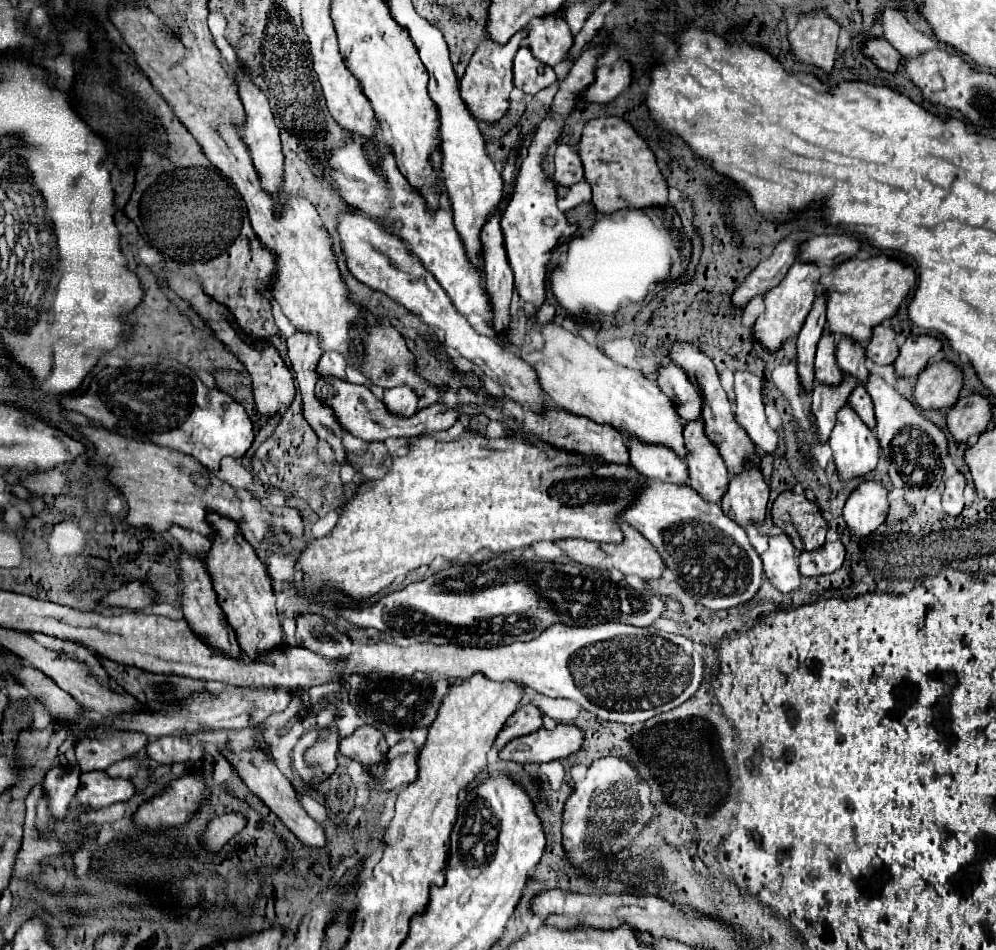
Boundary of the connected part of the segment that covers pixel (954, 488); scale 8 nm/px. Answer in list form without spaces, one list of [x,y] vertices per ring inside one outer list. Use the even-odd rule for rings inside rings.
[[[954,474],[950,480],[946,480],[946,488],[942,494],[942,510],[950,516],[958,516],[964,510],[964,476]]]

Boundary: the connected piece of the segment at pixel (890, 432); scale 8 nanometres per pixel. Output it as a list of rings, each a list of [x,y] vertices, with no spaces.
[[[870,374],[866,390],[872,396],[876,410],[876,434],[884,456],[890,460],[888,476],[894,486],[904,490],[904,500],[916,504],[926,496],[926,492],[938,490],[944,482],[944,458],[948,458],[948,440],[944,432],[926,420],[916,406],[906,400],[896,388],[888,386],[878,374]]]

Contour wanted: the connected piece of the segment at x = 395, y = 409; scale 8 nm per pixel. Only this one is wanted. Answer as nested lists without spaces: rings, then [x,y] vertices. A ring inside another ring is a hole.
[[[398,386],[398,388],[384,390],[382,402],[390,410],[390,414],[402,416],[402,418],[410,418],[418,410],[418,406],[416,406],[418,396],[408,386]]]

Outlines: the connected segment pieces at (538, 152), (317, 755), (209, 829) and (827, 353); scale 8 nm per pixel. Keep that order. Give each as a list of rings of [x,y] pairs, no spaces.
[[[546,118],[540,122],[538,132],[530,142],[528,156],[522,160],[520,170],[514,178],[514,190],[506,196],[506,206],[500,220],[506,256],[514,272],[514,290],[526,304],[532,304],[534,308],[540,308],[544,302],[544,276],[552,250],[576,232],[576,224],[570,224],[566,216],[556,208],[556,184],[542,172],[542,160],[558,138],[560,128],[562,120],[556,122],[552,118]]]
[[[332,722],[330,726],[330,736],[324,742],[314,744],[306,752],[306,760],[312,766],[322,766],[324,774],[330,776],[336,770],[336,754],[338,754],[338,740],[336,740],[336,726]]]
[[[226,812],[208,822],[200,836],[200,844],[208,852],[218,852],[234,834],[246,826],[246,816],[240,812]]]
[[[824,332],[824,336],[818,342],[818,352],[816,352],[816,380],[826,386],[840,386],[844,378],[836,366],[834,350],[836,350],[836,338]]]

